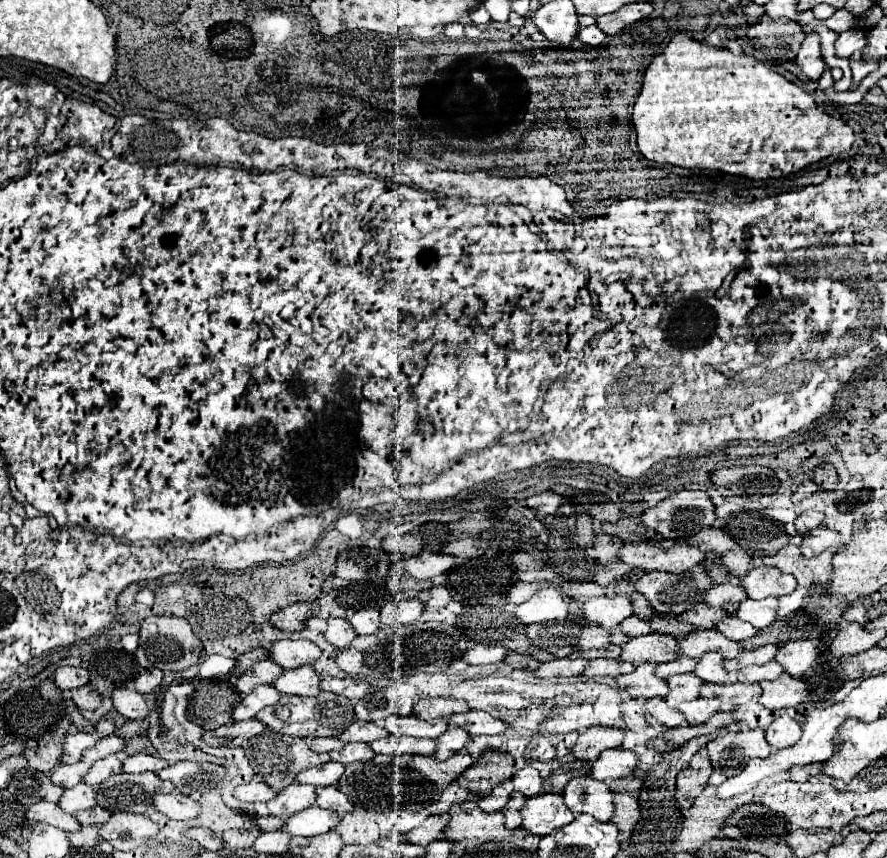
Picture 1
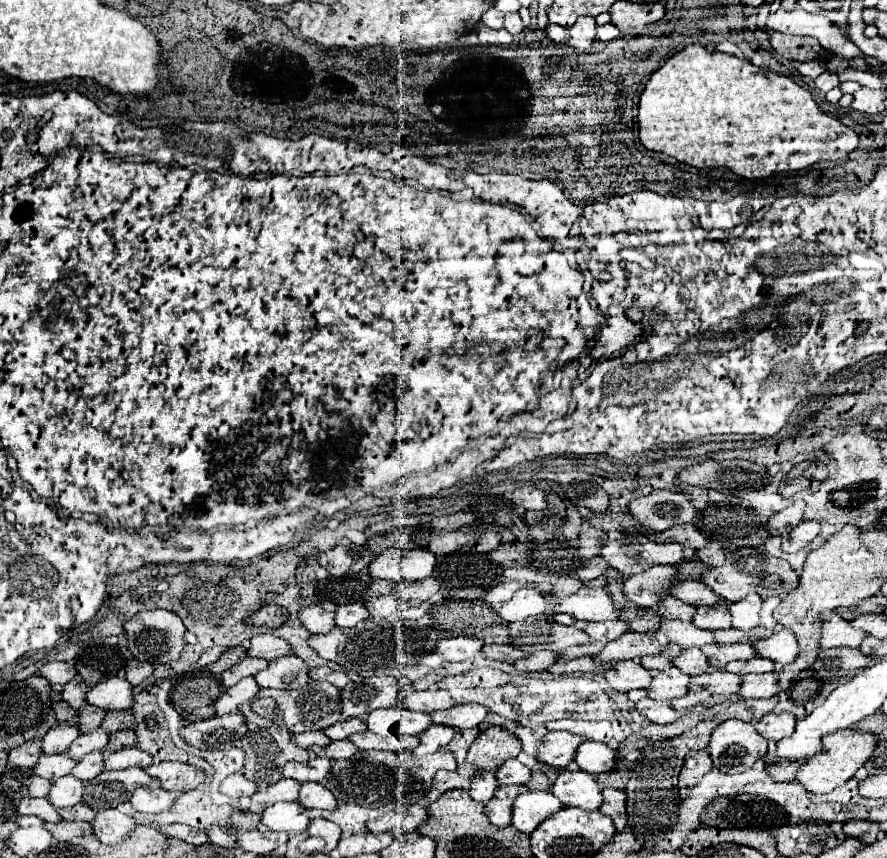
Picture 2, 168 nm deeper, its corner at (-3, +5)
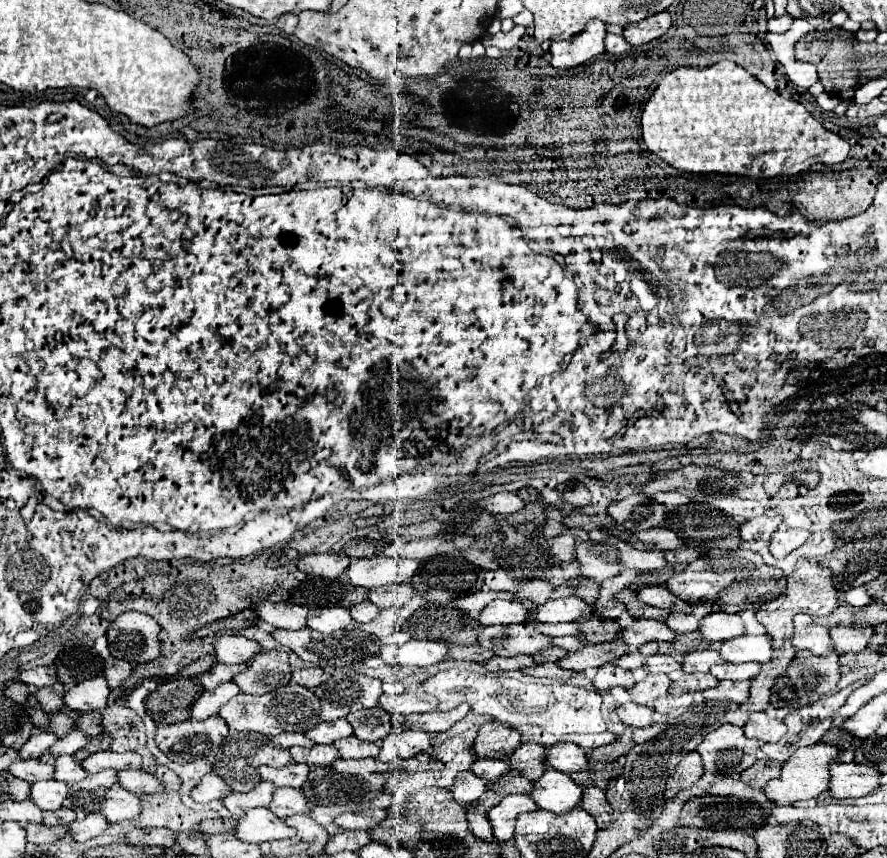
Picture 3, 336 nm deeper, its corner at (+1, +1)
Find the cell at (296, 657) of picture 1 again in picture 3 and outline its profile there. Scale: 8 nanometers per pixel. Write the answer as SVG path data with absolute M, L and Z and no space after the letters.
M221 636L213 642L213 656L223 664L247 664L259 652L261 646L243 636Z

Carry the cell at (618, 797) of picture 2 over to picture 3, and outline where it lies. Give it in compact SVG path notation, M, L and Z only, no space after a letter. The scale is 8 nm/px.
M587 786L583 788L583 796L581 796L581 806L587 814L591 814L597 822L599 828L607 828L607 818L609 818L609 802L605 800L605 792L597 786Z

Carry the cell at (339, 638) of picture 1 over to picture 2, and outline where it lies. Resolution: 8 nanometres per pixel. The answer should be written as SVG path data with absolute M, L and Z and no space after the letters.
M319 604L303 608L301 610L301 622L303 626L311 632L311 634L327 634L329 630L333 630L333 612L323 610Z

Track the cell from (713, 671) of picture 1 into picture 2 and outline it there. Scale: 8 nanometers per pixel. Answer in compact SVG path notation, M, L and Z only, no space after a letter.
M691 648L691 650L685 650L681 656L677 656L673 660L673 664L679 668L679 670L685 670L685 674L705 674L709 670L713 670L709 666L709 658L697 650L697 648Z

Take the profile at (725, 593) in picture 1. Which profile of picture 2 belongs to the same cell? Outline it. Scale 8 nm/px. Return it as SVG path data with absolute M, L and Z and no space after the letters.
M685 580L675 584L675 588L671 590L671 594L687 604L695 604L695 606L715 606L719 602L723 602L721 598L717 598L717 594L713 594L713 590L709 590L709 586L705 586L703 582L695 582L695 580Z

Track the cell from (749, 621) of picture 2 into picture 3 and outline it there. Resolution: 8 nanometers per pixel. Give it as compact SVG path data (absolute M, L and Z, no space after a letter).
M711 612L701 620L701 626L699 626L699 638L705 644L723 642L741 634L743 634L743 622L739 614Z

